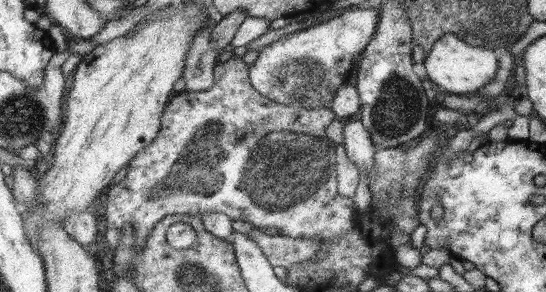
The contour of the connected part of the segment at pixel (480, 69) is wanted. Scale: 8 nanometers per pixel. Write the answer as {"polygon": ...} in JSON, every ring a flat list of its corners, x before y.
{"polygon":[[445,34,425,54,424,65,428,80,431,80,442,90,457,95,467,95,473,94,494,80,497,73,498,57,499,54,496,54,492,48,473,46,456,34]]}

